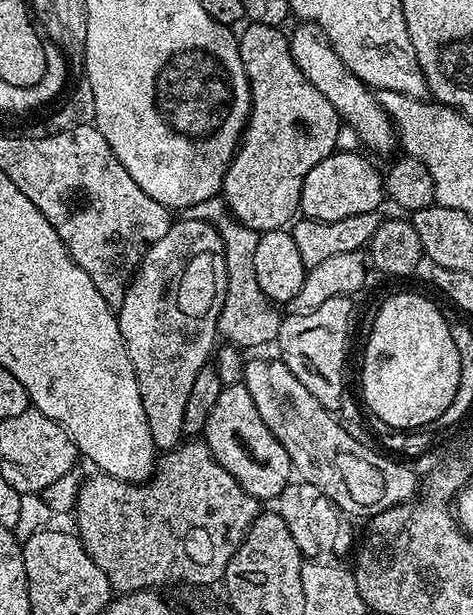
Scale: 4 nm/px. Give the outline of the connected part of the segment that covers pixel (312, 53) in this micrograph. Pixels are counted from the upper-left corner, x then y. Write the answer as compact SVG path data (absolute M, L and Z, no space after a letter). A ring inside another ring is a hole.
M303 21L296 26L298 27L289 34L291 55L306 79L330 101L341 120L354 129L357 140L363 146L365 144L374 151L388 151L392 147L395 148L398 141L395 126L389 115L385 113L384 107L381 106L377 94L349 73L345 63L330 46L320 28Z

